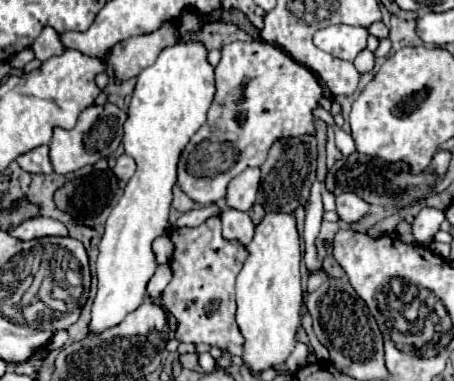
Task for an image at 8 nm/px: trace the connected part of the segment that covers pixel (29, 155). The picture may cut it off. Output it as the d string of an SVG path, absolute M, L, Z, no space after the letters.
M41 145L37 149L31 149L23 155L17 157L17 163L21 165L21 169L29 171L29 173L51 173L51 161L49 161L49 147Z

